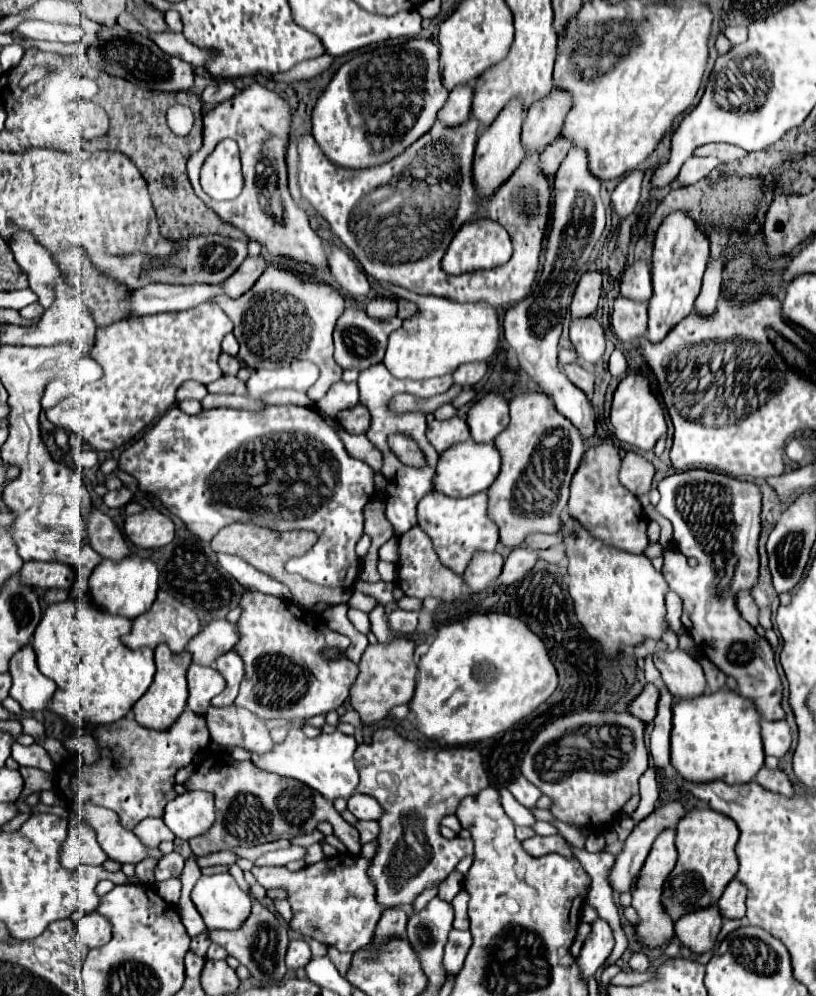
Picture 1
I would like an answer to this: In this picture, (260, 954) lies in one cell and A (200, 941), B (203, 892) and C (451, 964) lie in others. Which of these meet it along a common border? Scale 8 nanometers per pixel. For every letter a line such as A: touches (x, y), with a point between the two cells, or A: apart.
A: touches (208, 935)
B: touches (238, 925)
C: apart

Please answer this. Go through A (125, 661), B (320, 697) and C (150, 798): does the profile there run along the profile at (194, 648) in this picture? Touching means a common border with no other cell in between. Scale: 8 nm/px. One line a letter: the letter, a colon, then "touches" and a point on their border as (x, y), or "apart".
A: apart
B: touches (238, 636)
C: apart

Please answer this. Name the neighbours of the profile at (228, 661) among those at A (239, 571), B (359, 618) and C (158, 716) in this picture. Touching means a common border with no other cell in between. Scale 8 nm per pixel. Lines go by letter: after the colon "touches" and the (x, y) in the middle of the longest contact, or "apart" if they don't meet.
A: apart
B: apart
C: apart

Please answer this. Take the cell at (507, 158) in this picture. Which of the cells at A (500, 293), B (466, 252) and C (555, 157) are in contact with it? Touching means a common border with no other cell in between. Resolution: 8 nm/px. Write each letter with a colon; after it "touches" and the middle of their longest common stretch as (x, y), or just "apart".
A: touches (473, 160)
B: apart
C: apart

